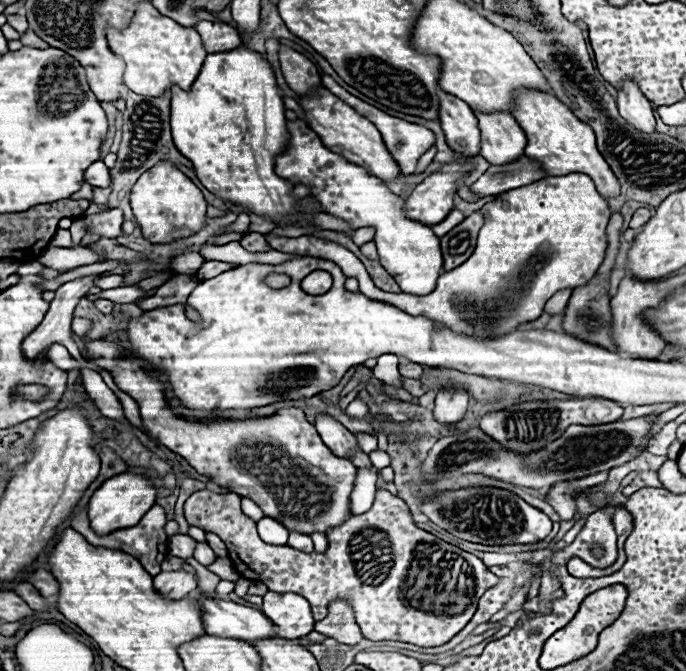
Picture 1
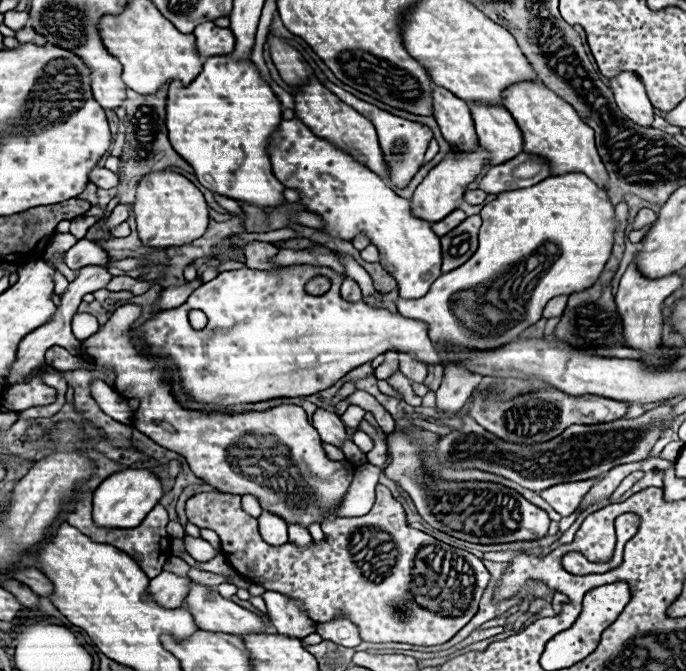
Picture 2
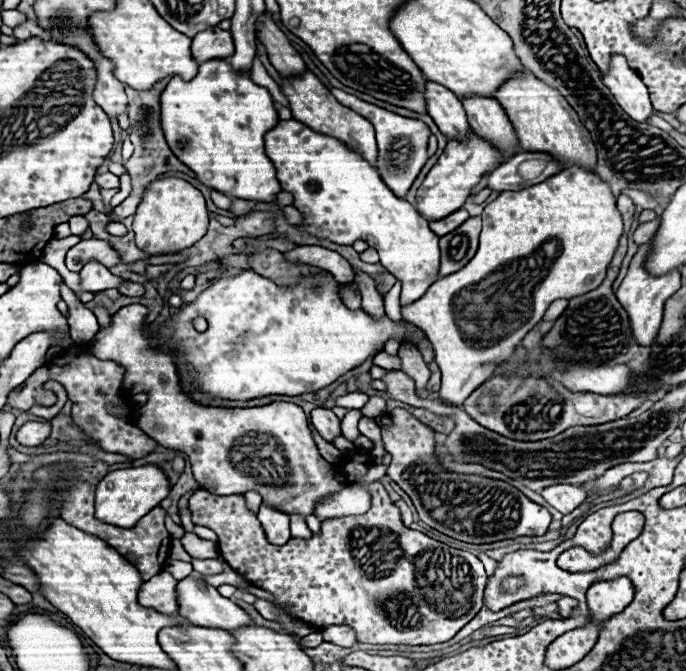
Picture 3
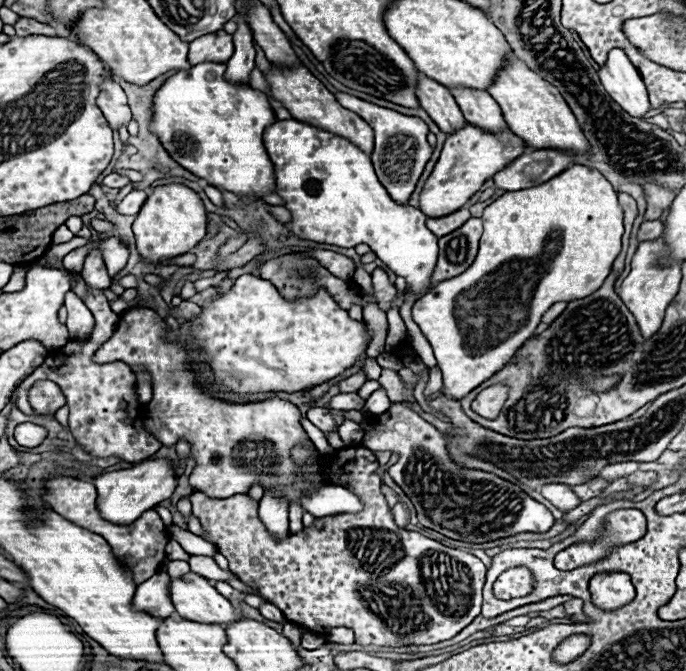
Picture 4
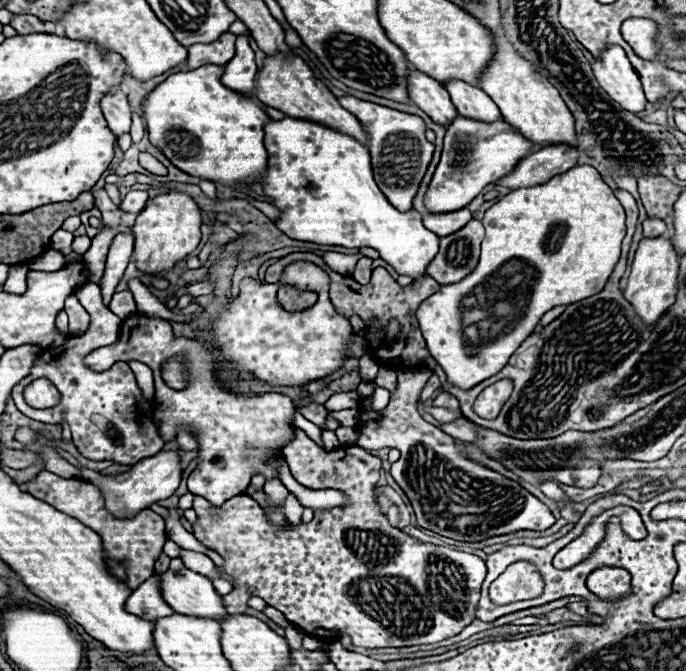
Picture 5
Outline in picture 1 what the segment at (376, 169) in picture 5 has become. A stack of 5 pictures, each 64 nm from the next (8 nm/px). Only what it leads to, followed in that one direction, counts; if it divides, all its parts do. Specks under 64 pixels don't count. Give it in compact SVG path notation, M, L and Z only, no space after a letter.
M326 74L322 76L322 86L326 86L330 92L334 92L338 98L342 98L342 100L344 100L348 106L352 106L354 110L358 110L358 114L362 114L364 118L368 118L370 122L374 122L374 126L376 126L376 128L380 130L380 134L382 134L384 144L388 146L388 152L392 154L392 158L396 160L396 164L398 164L398 168L400 168L400 178L408 178L410 174L416 172L418 158L434 144L434 134L432 134L428 128L424 128L424 126L420 126L420 124L412 124L412 122L400 120L400 118L396 118L396 116L390 116L390 114L386 114L386 112L382 112L382 110L378 110L378 108L362 102L360 98L352 96L352 94L346 92L344 88L340 88L340 86L338 86L330 76L326 76Z

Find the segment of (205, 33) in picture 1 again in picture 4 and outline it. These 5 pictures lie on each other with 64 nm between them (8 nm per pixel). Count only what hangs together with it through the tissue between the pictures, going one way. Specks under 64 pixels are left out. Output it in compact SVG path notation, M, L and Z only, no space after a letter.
M220 30L218 34L208 34L208 36L202 36L194 42L190 42L188 60L190 60L192 66L196 66L200 62L224 64L224 62L230 60L232 50L234 50L232 34Z

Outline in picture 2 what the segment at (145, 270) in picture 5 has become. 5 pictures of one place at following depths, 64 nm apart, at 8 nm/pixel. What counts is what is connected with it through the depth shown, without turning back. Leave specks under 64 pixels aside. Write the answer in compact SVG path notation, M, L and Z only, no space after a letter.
M162 170L146 174L138 184L138 194L134 202L136 232L144 246L150 248L170 248L190 244L198 240L208 226L208 206L202 192L184 176Z

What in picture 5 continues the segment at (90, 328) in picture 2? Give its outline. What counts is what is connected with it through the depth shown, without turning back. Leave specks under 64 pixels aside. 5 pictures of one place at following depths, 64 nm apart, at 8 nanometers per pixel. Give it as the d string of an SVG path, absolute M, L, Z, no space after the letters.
M72 294L68 300L66 300L66 314L68 314L68 318L70 318L70 336L80 336L80 334L84 334L86 330L88 330L88 326L90 326L90 316L88 316L88 312L80 306L80 302L78 302L78 298Z

